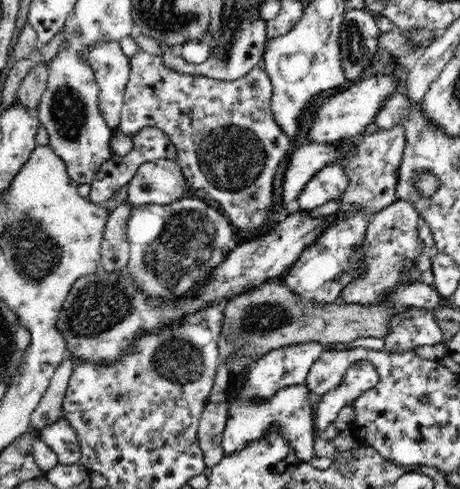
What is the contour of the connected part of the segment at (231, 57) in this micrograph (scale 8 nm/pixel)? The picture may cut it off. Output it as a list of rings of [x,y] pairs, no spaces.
[[[258,18],[248,23],[239,32],[236,32],[234,40],[230,44],[226,44],[220,52],[212,53],[212,56],[203,63],[190,64],[186,62],[182,57],[174,55],[170,45],[166,46],[166,43],[162,42],[159,42],[163,50],[163,54],[160,57],[166,68],[171,68],[176,72],[188,73],[192,76],[207,76],[221,81],[231,81],[248,74],[254,66],[262,63],[266,42],[266,23],[264,19]]]

